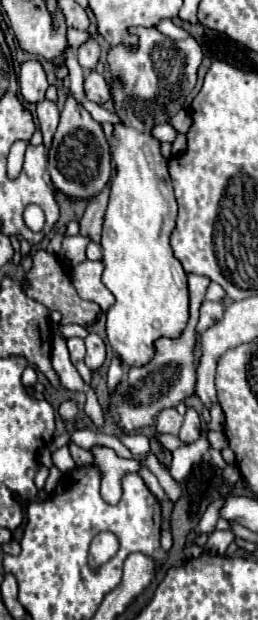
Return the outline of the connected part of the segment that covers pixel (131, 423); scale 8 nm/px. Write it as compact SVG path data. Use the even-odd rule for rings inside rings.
M196 274L188 276L190 320L188 320L188 326L184 328L184 334L180 338L176 338L176 342L168 342L168 338L160 338L160 342L156 342L156 358L152 358L152 362L148 366L128 370L128 380L120 382L120 386L110 394L110 410L112 412L116 410L116 414L120 416L122 430L136 430L136 428L150 426L154 422L154 416L160 410L164 410L168 406L176 406L178 402L182 402L184 398L194 394L194 386L196 386L194 328L198 322L198 308L200 308L200 302L204 300L208 284L210 284L210 280L204 276L196 276Z

